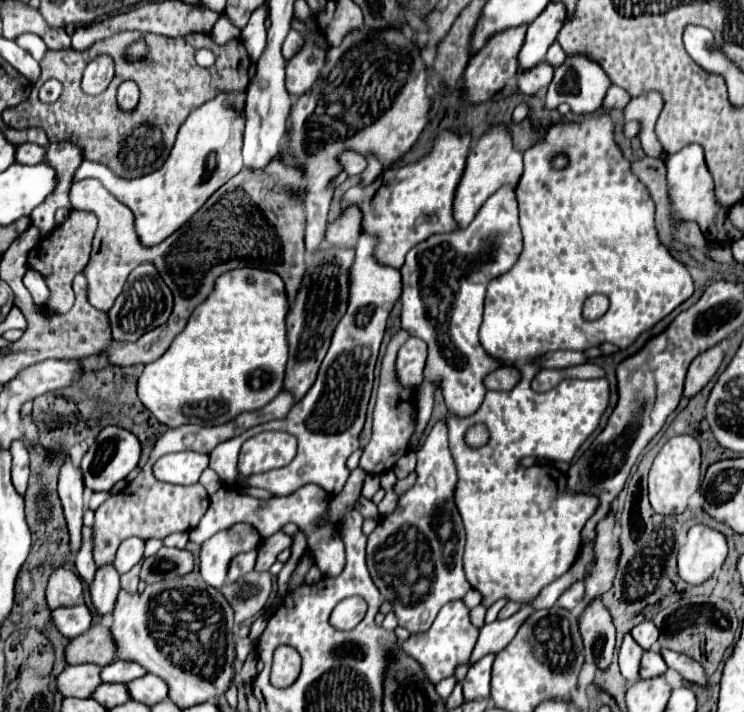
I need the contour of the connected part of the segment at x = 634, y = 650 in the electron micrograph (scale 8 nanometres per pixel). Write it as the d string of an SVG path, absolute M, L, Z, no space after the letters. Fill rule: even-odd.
M625 635L621 651L619 651L619 667L621 667L621 675L629 683L633 683L635 677L639 677L641 655L643 655L643 649L633 641L631 635Z

